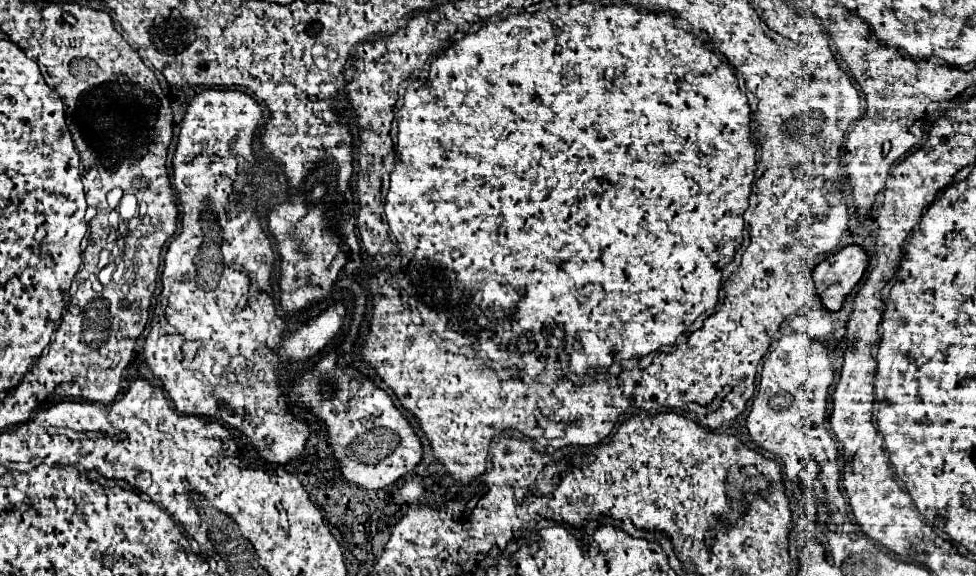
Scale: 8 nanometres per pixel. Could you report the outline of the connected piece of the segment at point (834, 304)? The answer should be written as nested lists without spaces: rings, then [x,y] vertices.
[[[850,245],[826,257],[814,271],[814,285],[826,311],[840,311],[842,301],[862,279],[868,255],[862,247]]]

